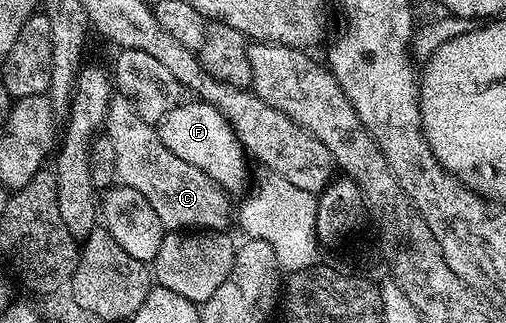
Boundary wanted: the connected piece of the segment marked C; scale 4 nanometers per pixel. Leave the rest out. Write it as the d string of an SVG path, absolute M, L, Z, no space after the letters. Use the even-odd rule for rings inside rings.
M116 95L113 96L112 101L108 105L108 119L106 122L106 133L107 136L112 138L112 142L114 143L114 151L116 152L116 172L119 175L119 178L126 182L129 185L136 186L137 189L140 190L140 193L144 198L151 203L154 207L154 211L158 215L158 219L160 222L164 224L165 230L168 231L224 231L229 227L228 220L233 220L234 217L234 205L232 209L232 205L228 200L230 200L229 194L225 189L222 188L218 183L214 183L214 179L210 179L206 174L202 171L198 171L198 167L190 167L190 163L186 163L186 159L178 159L178 155L174 155L174 151L170 151L164 144L162 143L162 139L160 138L159 128L155 124L147 121L146 119L140 117L138 110L133 105L131 98L125 95Z

